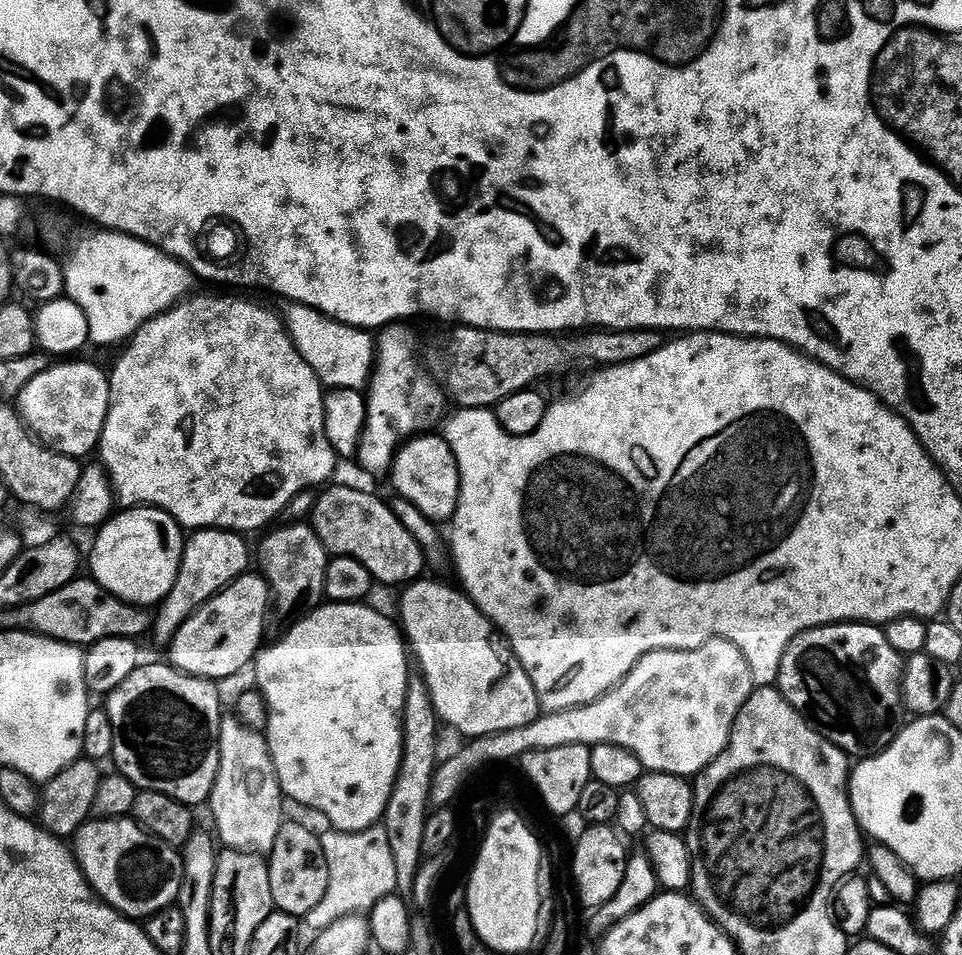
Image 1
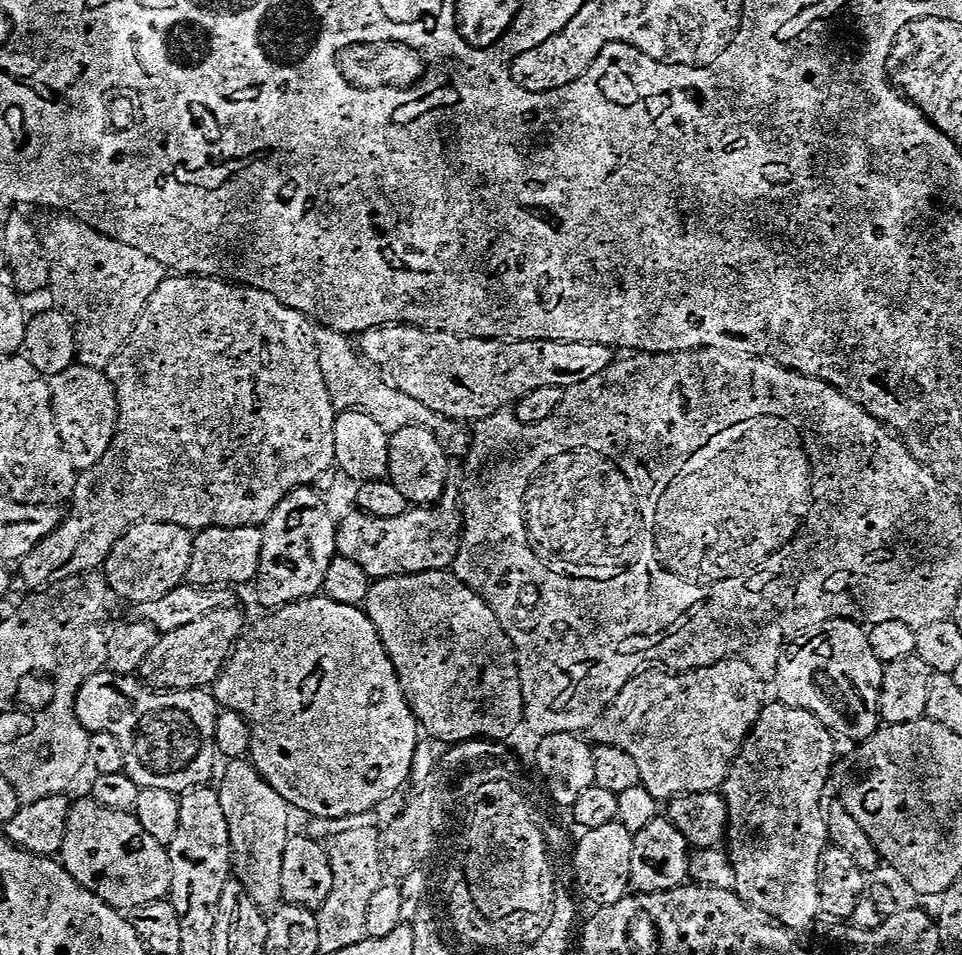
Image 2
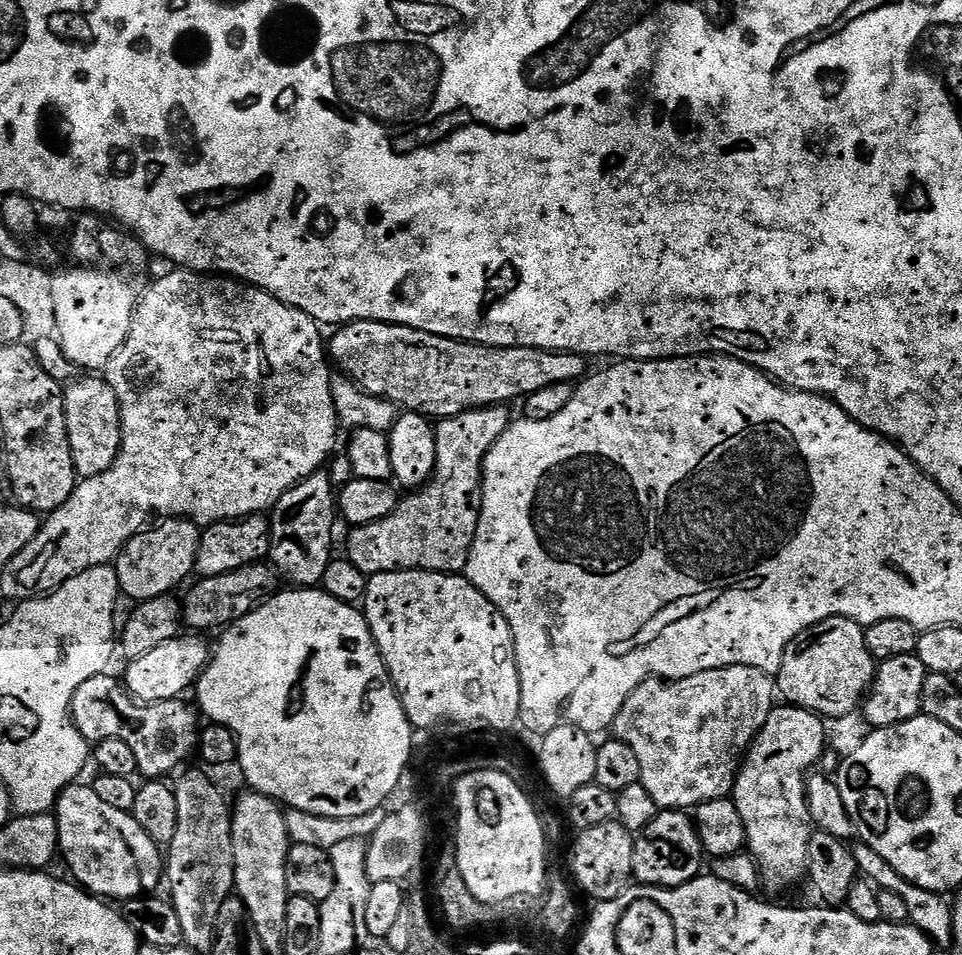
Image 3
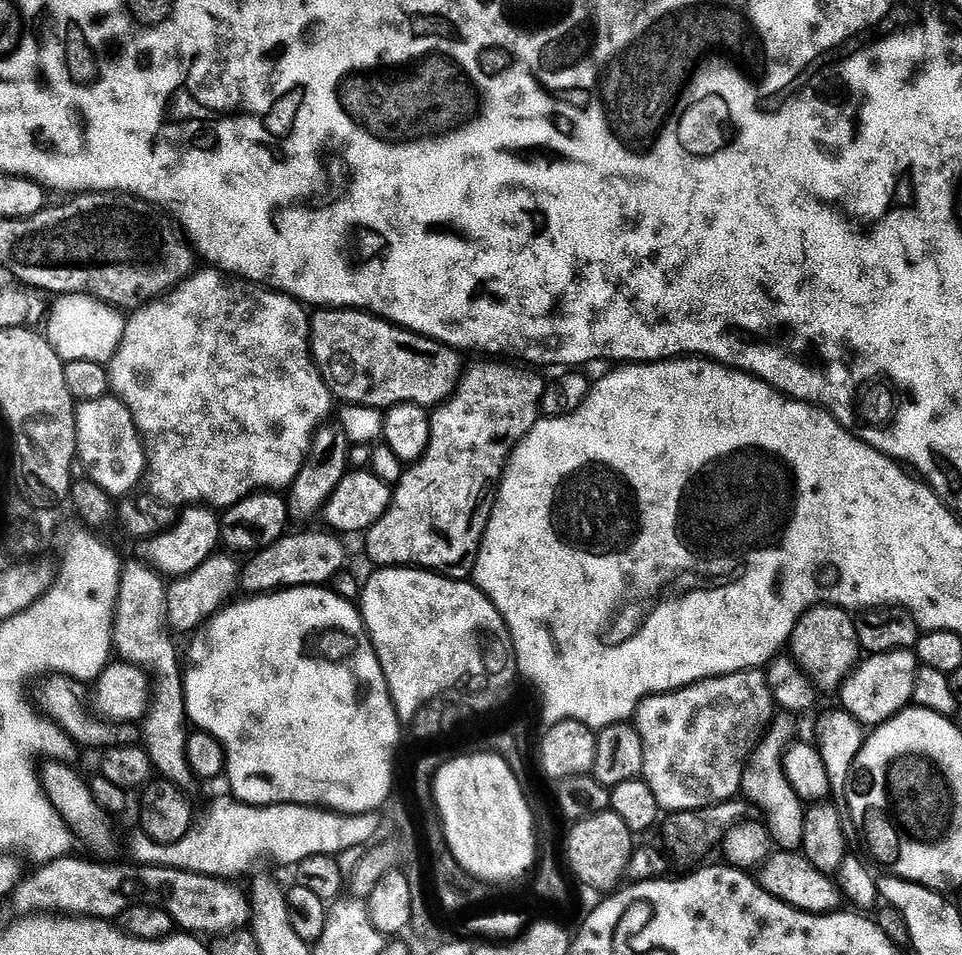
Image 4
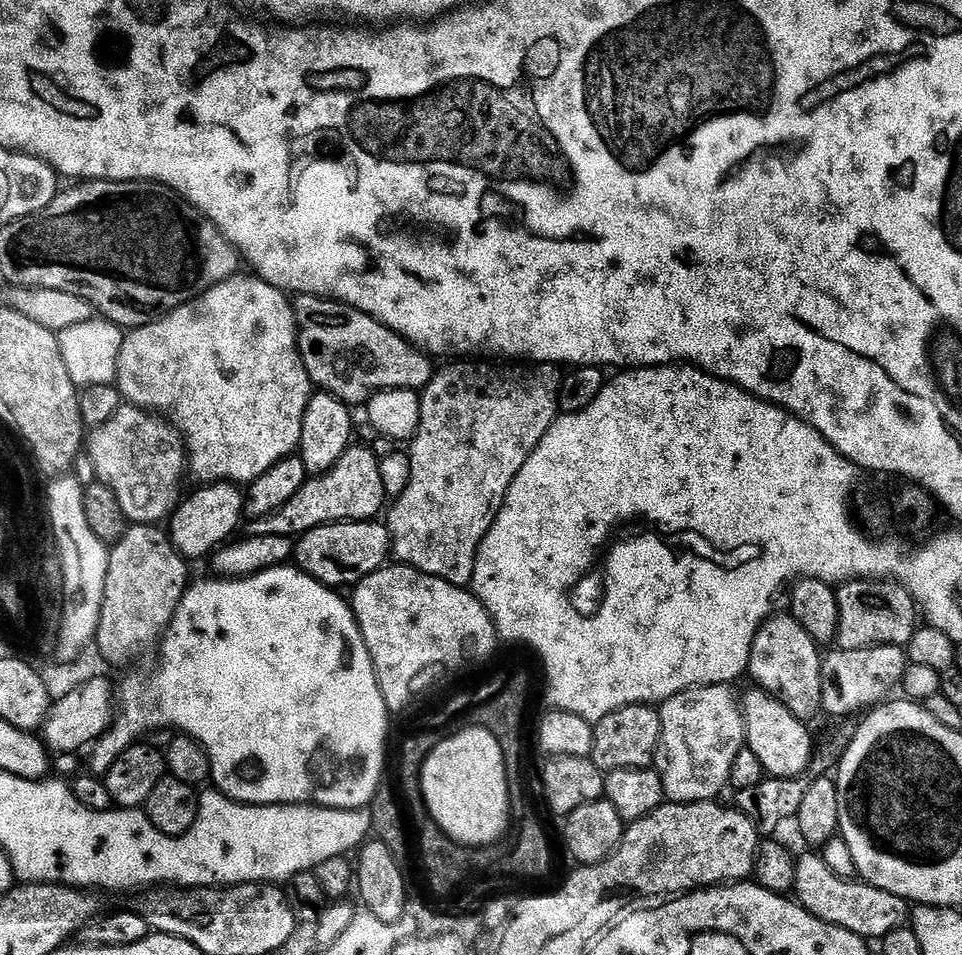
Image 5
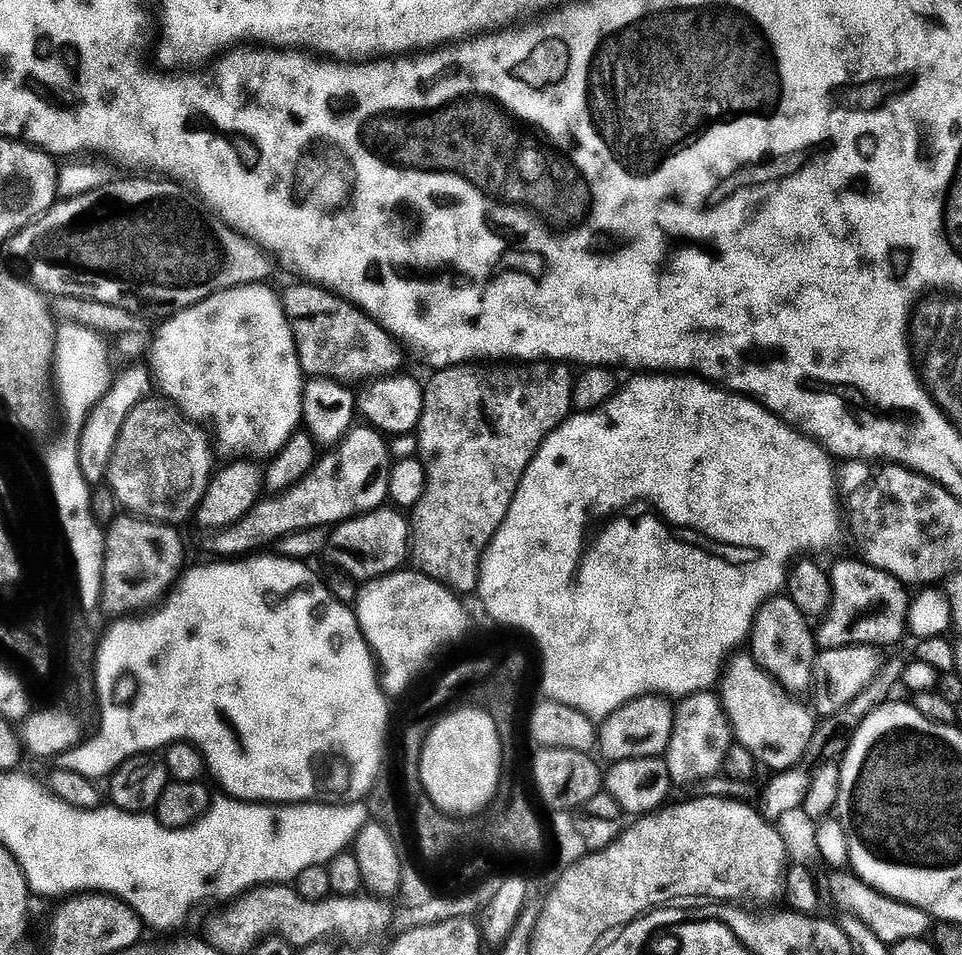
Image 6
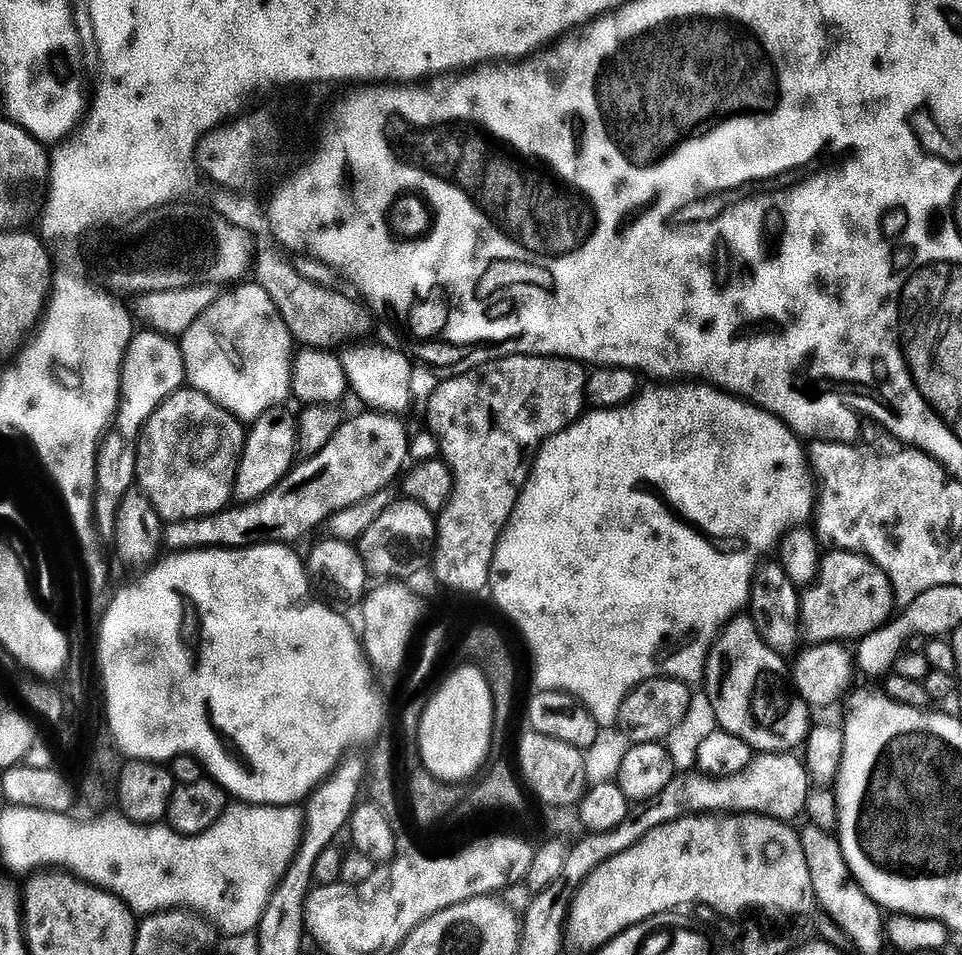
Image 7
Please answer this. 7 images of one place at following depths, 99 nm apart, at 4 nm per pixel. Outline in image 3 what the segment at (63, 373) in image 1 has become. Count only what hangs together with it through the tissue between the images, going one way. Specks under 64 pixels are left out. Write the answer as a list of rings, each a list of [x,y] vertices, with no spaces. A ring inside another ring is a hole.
[[[73,379],[64,388],[64,413],[72,458],[76,462],[76,475],[87,478],[110,470],[120,452],[120,407],[107,379],[78,379]]]

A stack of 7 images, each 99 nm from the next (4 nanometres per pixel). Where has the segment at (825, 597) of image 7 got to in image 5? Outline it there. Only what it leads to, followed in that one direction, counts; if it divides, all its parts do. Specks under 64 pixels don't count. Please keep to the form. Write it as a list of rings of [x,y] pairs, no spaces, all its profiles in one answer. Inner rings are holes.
[[[849,580],[839,585],[838,630],[835,643],[846,650],[862,650],[878,646],[904,648],[914,638],[918,627],[918,605],[911,594],[895,580]]]

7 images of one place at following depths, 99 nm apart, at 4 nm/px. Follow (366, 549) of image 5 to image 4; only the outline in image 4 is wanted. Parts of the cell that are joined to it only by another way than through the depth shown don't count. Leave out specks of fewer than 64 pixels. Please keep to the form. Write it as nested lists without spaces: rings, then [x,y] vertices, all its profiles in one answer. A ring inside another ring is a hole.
[[[289,531],[278,542],[260,549],[242,570],[242,588],[248,594],[275,592],[281,588],[315,588],[335,581],[345,571],[348,552],[339,535],[331,531]],[[332,535],[332,536],[331,536]],[[340,539],[340,540],[339,540]],[[328,580],[328,581],[327,581]]]

